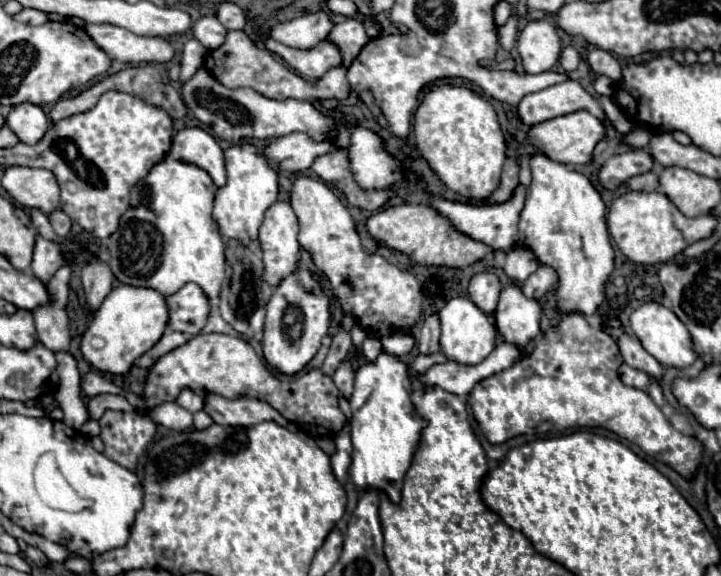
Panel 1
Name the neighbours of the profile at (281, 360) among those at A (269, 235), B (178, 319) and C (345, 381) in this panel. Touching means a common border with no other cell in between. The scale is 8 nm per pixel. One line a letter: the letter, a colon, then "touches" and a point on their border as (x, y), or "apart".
A: touches (285, 276)
B: apart
C: apart

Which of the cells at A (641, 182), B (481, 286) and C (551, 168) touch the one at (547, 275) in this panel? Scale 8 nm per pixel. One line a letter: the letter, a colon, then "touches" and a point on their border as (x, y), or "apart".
A: apart
B: apart
C: touches (554, 269)

